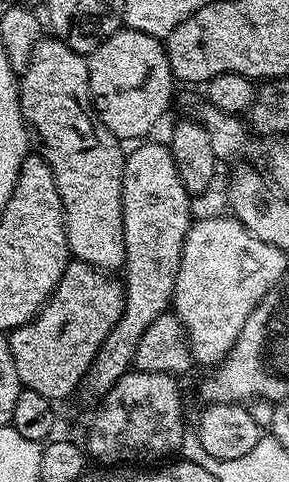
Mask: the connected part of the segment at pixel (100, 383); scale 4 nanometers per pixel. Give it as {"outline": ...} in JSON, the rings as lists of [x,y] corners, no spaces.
{"outline":[[[150,139],[145,143],[135,144],[131,149],[134,150],[132,150],[131,153],[129,150],[129,152],[125,154],[122,163],[122,218],[124,219],[124,247],[126,248],[126,264],[124,266],[124,274],[126,273],[126,277],[124,276],[124,288],[126,290],[126,302],[124,303],[124,311],[120,315],[116,327],[112,327],[112,331],[108,331],[104,343],[98,349],[96,359],[90,365],[90,370],[86,372],[84,389],[87,389],[95,399],[101,398],[125,373],[131,372],[136,346],[140,343],[140,338],[144,335],[144,331],[148,331],[148,327],[152,327],[152,322],[171,308],[174,299],[174,288],[176,287],[176,275],[180,271],[180,259],[182,258],[184,239],[188,235],[192,224],[192,216],[190,217],[190,201],[192,201],[192,194],[184,187],[184,183],[180,183],[180,171],[176,171],[176,163],[170,154],[169,144],[162,143],[162,145],[157,145],[154,139]]]}

